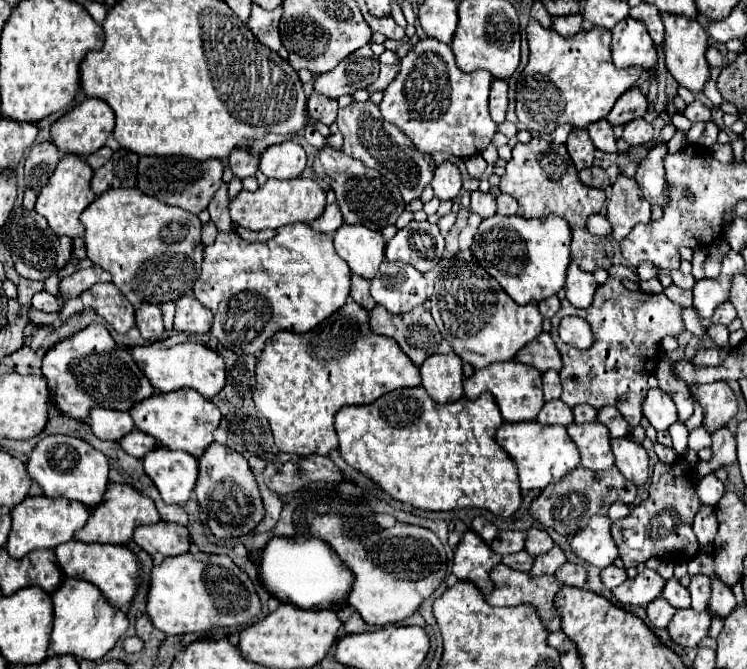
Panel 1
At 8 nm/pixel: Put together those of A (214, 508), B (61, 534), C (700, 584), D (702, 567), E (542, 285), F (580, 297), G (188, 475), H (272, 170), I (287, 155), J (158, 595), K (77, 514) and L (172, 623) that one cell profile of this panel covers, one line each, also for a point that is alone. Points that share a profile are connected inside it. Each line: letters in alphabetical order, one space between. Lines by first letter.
A
B K
C
D
E
F
G
H I
J L

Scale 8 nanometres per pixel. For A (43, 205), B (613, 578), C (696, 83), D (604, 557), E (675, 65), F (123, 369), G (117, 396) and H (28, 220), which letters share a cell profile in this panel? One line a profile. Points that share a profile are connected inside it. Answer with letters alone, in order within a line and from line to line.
A
B
C E
D
F G
H

